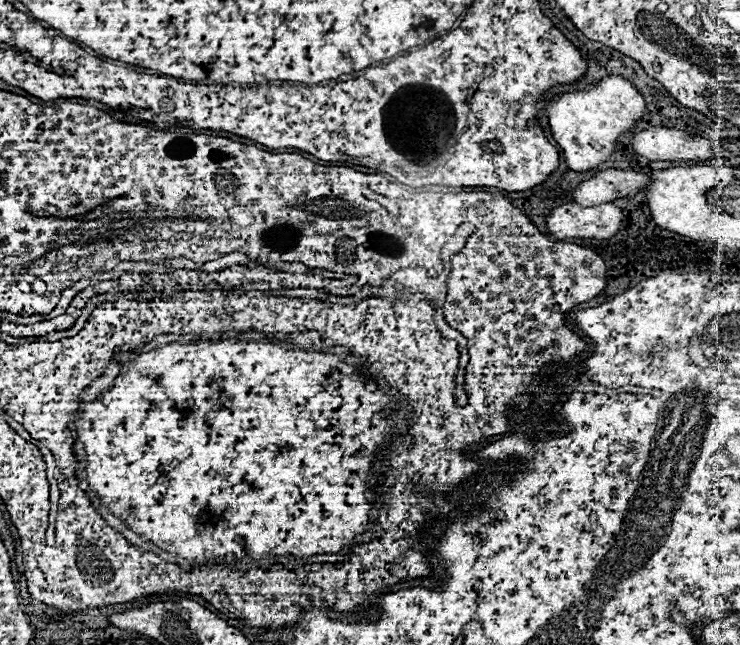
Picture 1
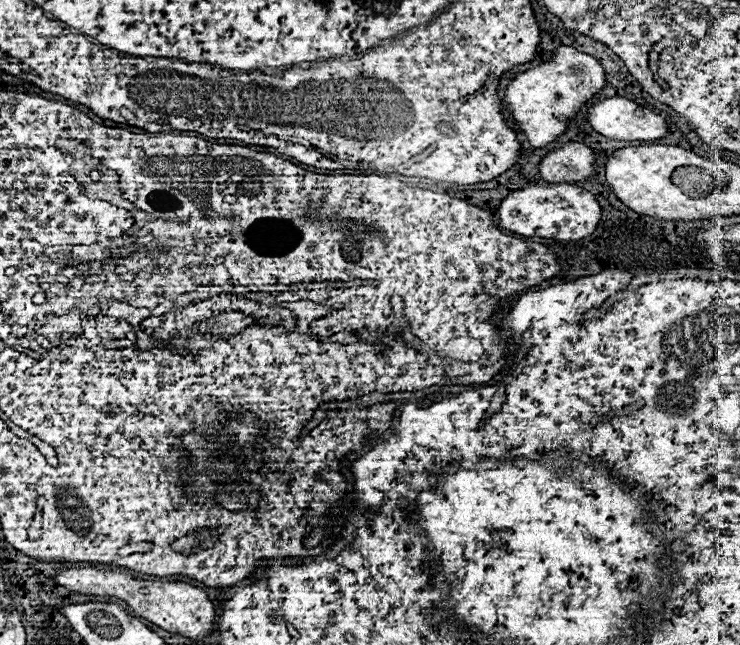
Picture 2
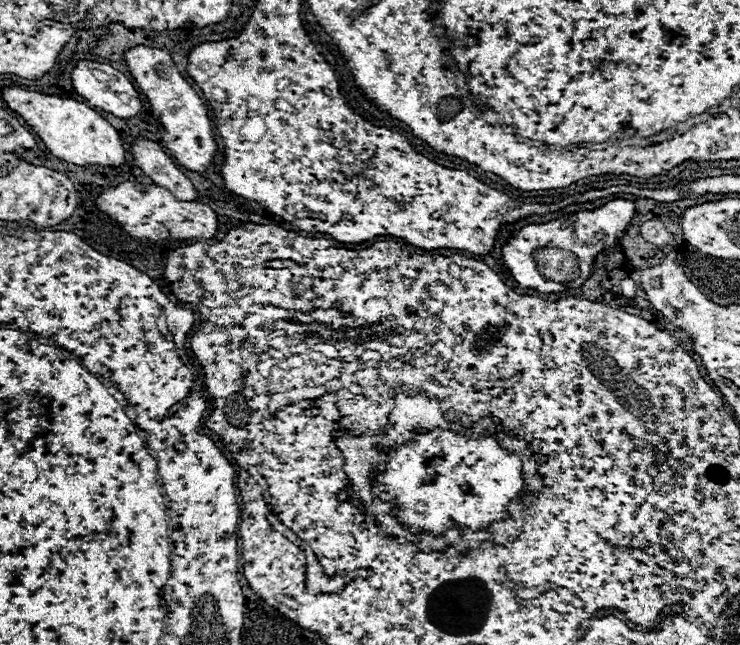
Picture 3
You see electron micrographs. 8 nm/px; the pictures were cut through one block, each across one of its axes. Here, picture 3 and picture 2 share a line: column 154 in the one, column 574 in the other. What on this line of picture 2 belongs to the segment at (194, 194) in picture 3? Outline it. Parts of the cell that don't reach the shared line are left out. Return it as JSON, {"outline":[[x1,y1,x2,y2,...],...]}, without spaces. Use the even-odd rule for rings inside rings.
{"outline":[[568,142,550,150,540,162,540,174,550,184,574,184,588,182,594,176,596,156,580,142]]}

